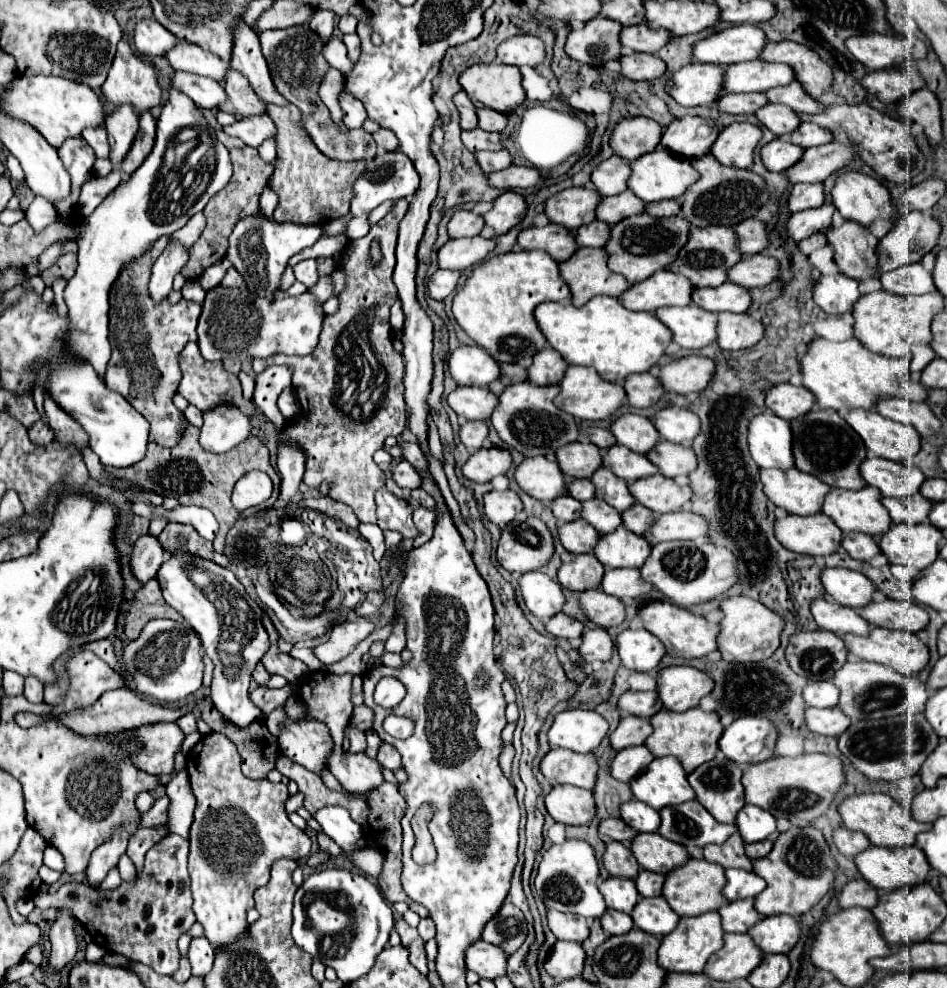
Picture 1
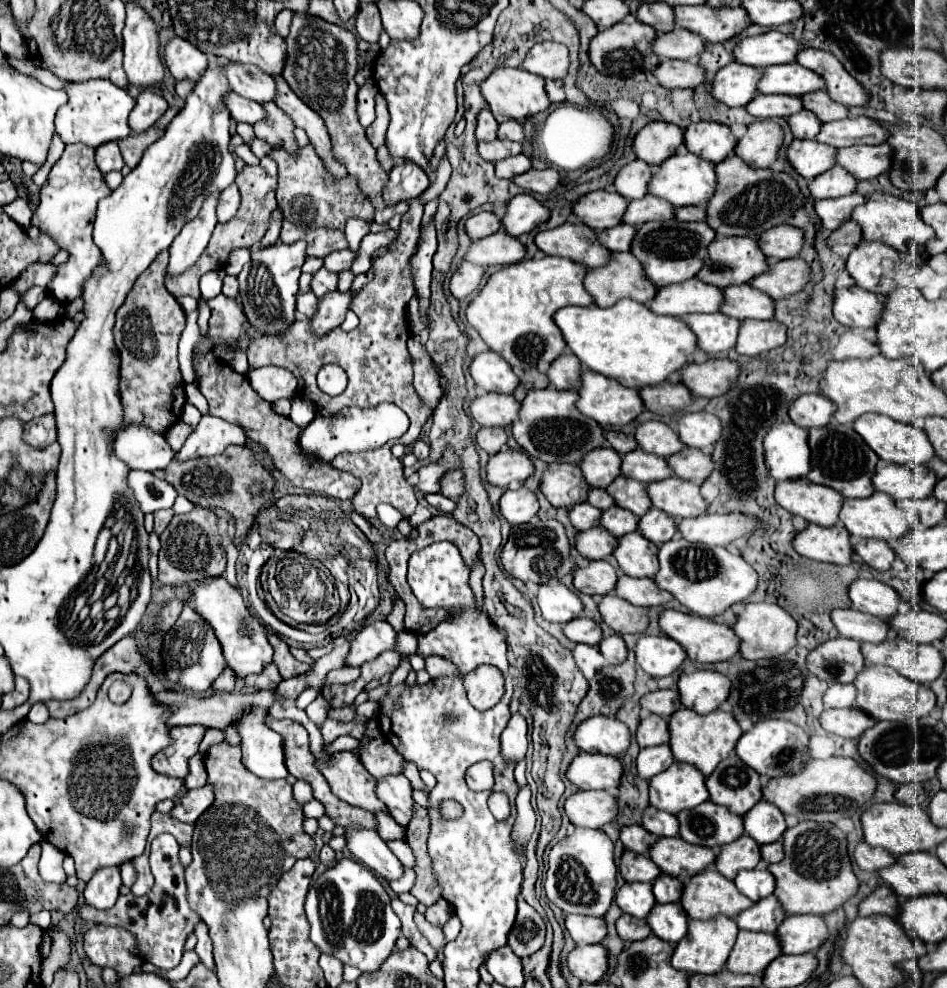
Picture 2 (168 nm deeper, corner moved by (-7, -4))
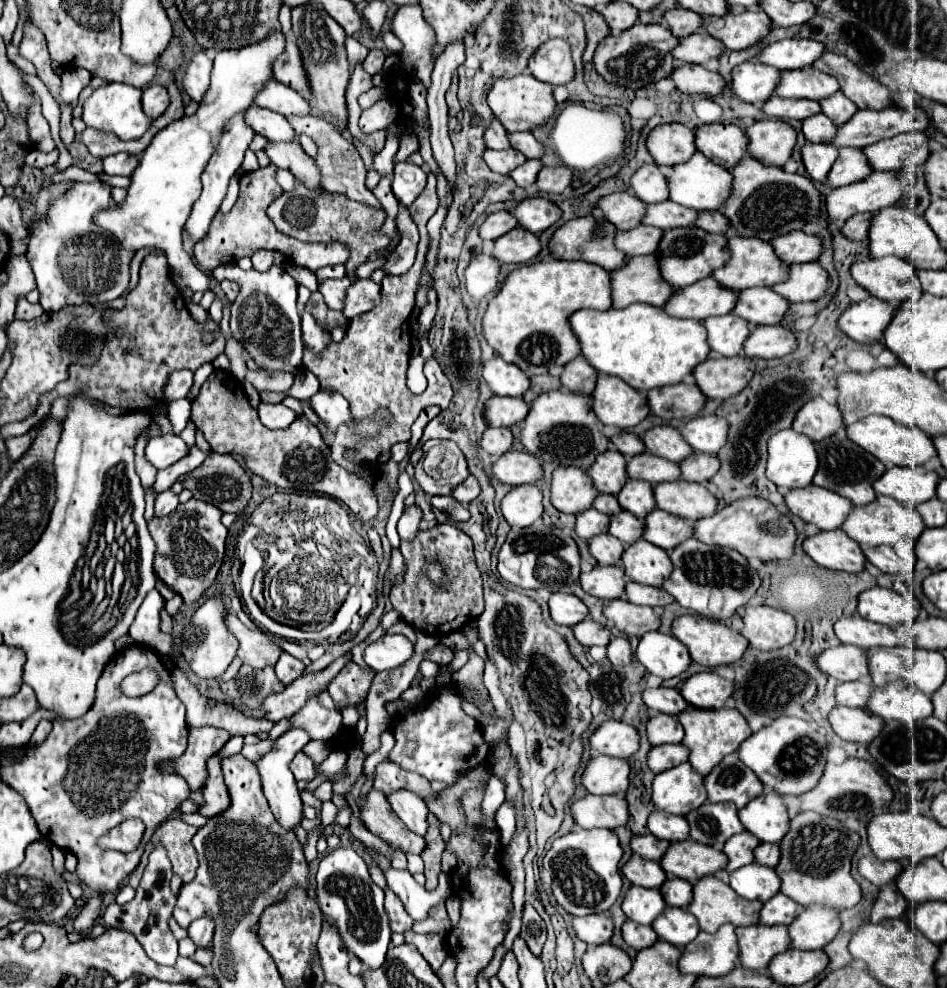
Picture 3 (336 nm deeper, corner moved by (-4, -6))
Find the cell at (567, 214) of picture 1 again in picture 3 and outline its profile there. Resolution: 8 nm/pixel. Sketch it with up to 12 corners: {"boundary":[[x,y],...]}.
{"boundary":[[629,190],[599,198],[617,230],[639,226],[645,204]]}

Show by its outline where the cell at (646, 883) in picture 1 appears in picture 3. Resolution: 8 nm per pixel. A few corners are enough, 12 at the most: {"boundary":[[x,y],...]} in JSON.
{"boundary":[[669,878],[659,888],[669,906],[687,908],[693,886]]}

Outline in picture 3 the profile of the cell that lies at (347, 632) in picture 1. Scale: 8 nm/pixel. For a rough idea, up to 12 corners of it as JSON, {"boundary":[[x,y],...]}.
{"boundary":[[385,634],[365,648],[375,672],[401,666],[413,654],[403,634]]}

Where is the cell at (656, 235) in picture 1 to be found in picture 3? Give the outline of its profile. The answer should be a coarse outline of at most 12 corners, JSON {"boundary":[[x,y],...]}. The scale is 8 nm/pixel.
{"boundary":[[669,228],[655,250],[663,280],[685,288],[727,262],[727,236]]}

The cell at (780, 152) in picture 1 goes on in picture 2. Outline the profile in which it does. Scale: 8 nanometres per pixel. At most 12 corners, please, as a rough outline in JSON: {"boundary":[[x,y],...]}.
{"boundary":[[794,140],[788,160],[814,180],[836,164],[836,148],[818,140]]}

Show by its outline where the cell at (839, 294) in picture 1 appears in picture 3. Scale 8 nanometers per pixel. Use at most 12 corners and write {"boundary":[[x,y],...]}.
{"boundary":[[867,296],[839,316],[861,344],[879,340],[893,308]]}

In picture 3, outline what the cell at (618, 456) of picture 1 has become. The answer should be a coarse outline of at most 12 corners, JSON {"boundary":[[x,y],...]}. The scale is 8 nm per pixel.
{"boundary":[[653,454],[627,460],[627,476],[651,484],[679,478],[679,466]]}

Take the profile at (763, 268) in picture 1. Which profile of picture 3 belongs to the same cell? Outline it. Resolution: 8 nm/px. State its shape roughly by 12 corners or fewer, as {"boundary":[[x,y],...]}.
{"boundary":[[817,262],[791,264],[771,290],[789,302],[809,302],[827,290]]}

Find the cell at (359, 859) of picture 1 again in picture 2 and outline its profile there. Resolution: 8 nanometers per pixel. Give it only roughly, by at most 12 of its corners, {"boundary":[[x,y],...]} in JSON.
{"boundary":[[406,868],[400,880],[390,882],[394,892],[410,892],[416,878],[414,870]]}

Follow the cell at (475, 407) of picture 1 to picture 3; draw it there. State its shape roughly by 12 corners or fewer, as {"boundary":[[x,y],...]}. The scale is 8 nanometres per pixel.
{"boundary":[[491,396],[485,420],[491,428],[513,426],[527,416],[523,398]]}

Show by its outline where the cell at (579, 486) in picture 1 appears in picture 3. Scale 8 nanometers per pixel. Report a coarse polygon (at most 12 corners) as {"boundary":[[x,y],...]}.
{"boundary":[[599,494],[593,508],[611,516],[621,512],[613,494]]}

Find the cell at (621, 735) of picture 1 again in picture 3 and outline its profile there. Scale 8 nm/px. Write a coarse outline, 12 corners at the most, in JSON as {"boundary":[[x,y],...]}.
{"boundary":[[653,714],[647,722],[651,746],[679,744],[677,716]]}

